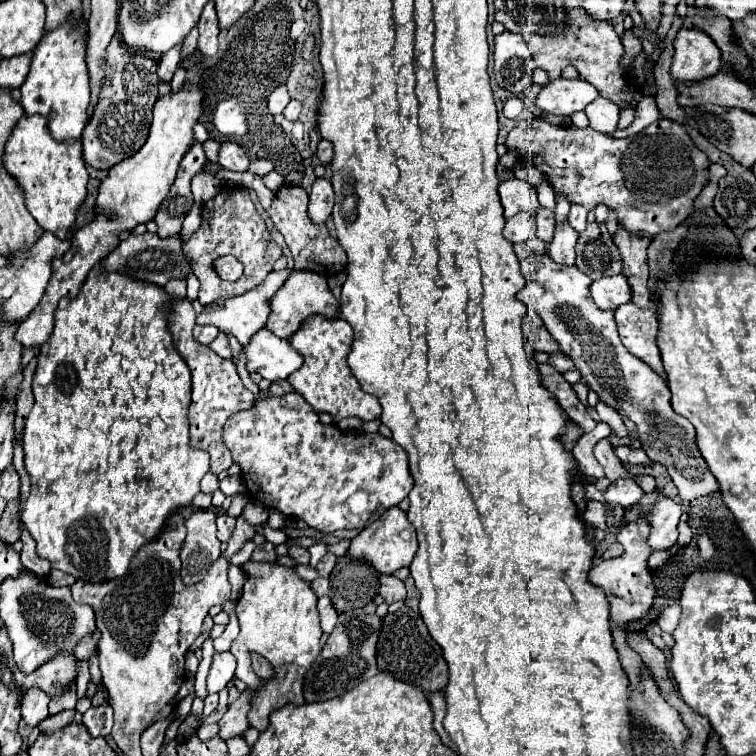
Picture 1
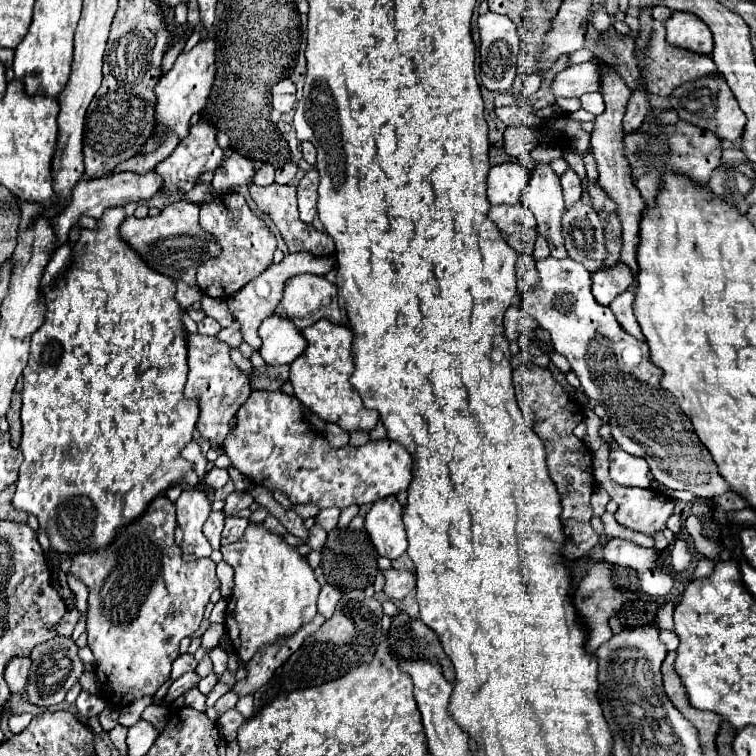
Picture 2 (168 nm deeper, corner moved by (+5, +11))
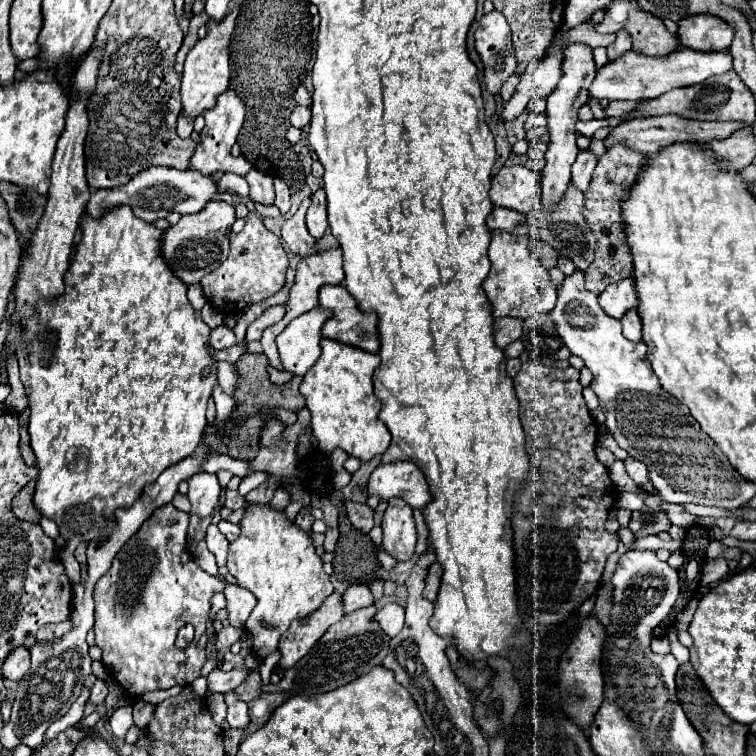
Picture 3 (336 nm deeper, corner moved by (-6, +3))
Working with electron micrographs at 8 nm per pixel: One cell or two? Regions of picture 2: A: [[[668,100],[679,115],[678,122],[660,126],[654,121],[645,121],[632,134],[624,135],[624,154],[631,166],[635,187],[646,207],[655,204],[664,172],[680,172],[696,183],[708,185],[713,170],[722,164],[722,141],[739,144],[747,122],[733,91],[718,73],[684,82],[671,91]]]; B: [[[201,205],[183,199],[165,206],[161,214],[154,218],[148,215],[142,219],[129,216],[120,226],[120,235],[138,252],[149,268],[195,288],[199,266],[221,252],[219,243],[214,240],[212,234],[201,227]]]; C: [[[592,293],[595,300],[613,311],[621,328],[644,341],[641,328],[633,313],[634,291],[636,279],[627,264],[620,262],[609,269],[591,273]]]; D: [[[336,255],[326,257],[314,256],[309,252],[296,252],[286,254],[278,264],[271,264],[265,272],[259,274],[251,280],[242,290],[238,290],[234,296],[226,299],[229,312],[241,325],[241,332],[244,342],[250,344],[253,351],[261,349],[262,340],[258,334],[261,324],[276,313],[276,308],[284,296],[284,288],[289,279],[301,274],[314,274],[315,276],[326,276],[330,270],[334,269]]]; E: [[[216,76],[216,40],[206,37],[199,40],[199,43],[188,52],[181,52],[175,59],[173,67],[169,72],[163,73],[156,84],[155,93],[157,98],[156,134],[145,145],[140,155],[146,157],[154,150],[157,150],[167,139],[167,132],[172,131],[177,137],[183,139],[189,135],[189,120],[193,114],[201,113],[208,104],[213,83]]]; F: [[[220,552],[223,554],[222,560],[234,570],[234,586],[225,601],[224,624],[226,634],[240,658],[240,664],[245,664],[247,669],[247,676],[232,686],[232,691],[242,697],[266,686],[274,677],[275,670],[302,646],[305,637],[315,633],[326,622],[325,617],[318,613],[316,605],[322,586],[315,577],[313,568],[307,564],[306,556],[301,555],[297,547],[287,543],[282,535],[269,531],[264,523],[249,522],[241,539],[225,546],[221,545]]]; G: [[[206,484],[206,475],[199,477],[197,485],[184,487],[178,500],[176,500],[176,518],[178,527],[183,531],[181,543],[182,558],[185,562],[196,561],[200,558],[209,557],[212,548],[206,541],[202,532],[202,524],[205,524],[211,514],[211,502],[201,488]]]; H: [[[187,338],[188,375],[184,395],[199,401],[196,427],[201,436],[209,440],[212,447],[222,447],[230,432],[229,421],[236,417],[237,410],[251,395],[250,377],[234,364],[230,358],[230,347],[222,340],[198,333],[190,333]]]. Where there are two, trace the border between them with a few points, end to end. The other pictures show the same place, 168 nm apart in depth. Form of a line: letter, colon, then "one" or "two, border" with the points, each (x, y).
A: two, border (680, 119), (682, 118), (689, 123), (714, 131), (722, 140)
B: one
C: two, border (632, 290), (619, 294), (608, 307)
D: one
E: one
F: two, border (318, 613), (294, 632), (262, 646), (245, 664)
G: one
H: one

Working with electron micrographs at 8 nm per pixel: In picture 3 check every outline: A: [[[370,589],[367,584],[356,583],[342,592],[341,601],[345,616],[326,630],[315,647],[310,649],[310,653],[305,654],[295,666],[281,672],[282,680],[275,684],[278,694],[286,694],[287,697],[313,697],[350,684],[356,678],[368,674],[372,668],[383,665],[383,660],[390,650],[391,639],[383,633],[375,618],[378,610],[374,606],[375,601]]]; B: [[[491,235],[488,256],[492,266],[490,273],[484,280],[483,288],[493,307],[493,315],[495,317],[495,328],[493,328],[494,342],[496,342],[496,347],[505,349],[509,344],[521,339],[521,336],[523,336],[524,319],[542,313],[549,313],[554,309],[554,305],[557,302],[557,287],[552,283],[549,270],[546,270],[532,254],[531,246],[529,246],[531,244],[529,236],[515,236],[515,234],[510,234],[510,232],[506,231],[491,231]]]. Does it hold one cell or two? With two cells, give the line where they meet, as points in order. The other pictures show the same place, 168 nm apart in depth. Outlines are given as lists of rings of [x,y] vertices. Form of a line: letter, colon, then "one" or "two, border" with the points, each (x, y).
A: two, border (373, 604), (359, 607), (344, 614)
B: two, border (495, 318), (507, 315), (523, 319)

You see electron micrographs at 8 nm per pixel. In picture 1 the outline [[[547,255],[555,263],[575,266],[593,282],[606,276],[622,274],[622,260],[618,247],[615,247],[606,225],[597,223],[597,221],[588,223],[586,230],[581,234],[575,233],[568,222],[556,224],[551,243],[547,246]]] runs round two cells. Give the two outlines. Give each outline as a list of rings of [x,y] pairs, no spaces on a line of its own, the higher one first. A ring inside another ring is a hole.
[[[590,222],[579,234],[575,267],[591,281],[622,274],[622,260],[605,224]]]
[[[569,223],[555,226],[555,232],[551,243],[547,246],[547,255],[555,263],[561,265],[575,266],[575,248],[579,239],[579,234],[574,232]]]

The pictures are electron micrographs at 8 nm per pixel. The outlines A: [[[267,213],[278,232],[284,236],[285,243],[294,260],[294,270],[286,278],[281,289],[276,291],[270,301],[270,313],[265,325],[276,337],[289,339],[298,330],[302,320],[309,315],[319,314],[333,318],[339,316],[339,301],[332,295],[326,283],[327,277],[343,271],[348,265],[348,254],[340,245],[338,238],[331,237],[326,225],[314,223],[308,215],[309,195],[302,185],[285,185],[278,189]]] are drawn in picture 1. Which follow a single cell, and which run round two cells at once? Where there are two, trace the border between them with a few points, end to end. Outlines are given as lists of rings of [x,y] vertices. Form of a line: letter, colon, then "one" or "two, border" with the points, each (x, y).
A: two, border (294, 270), (309, 270), (326, 277)

